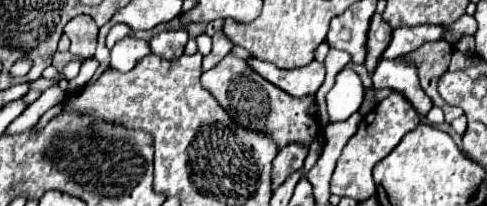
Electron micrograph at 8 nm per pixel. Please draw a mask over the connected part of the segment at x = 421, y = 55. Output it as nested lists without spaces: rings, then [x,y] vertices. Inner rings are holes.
[[[440,40],[440,42],[428,42],[424,46],[420,46],[418,50],[406,54],[406,58],[410,58],[416,68],[418,68],[418,76],[420,76],[420,86],[422,90],[432,98],[434,106],[442,108],[444,112],[445,122],[452,122],[454,118],[462,116],[464,112],[462,110],[454,110],[450,108],[438,94],[436,90],[436,84],[438,84],[438,78],[448,70],[448,64],[450,64],[450,58],[452,58],[453,48]]]

